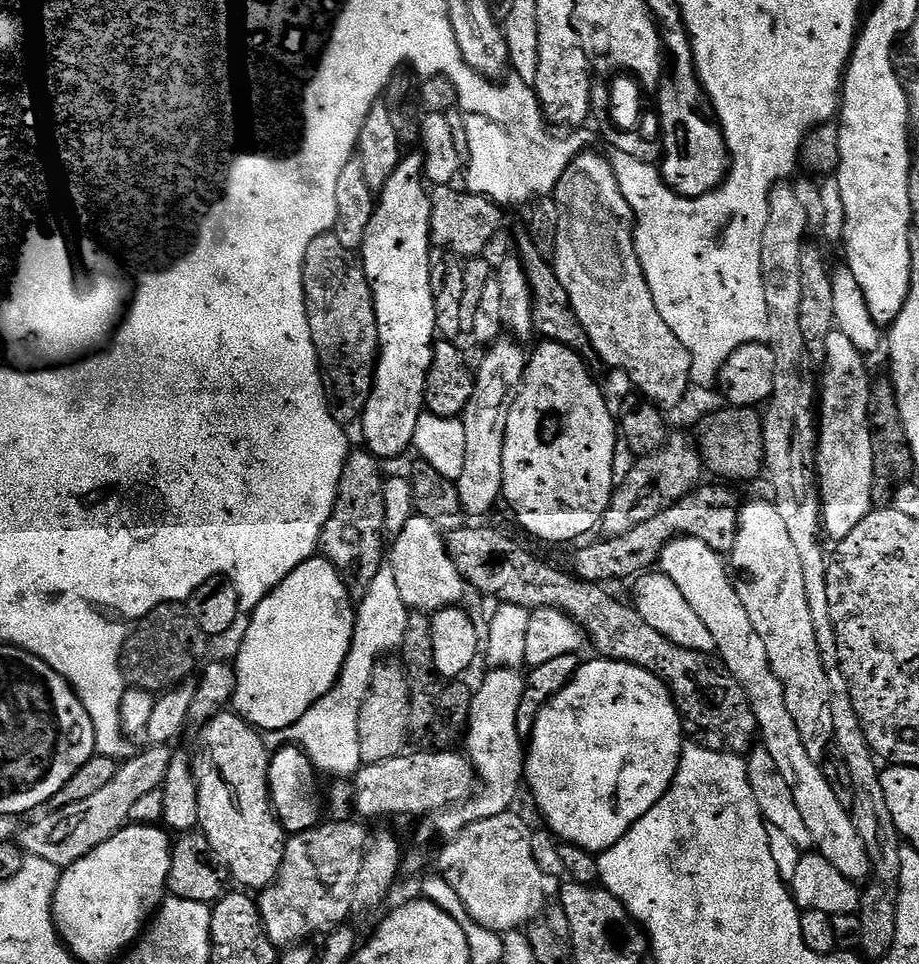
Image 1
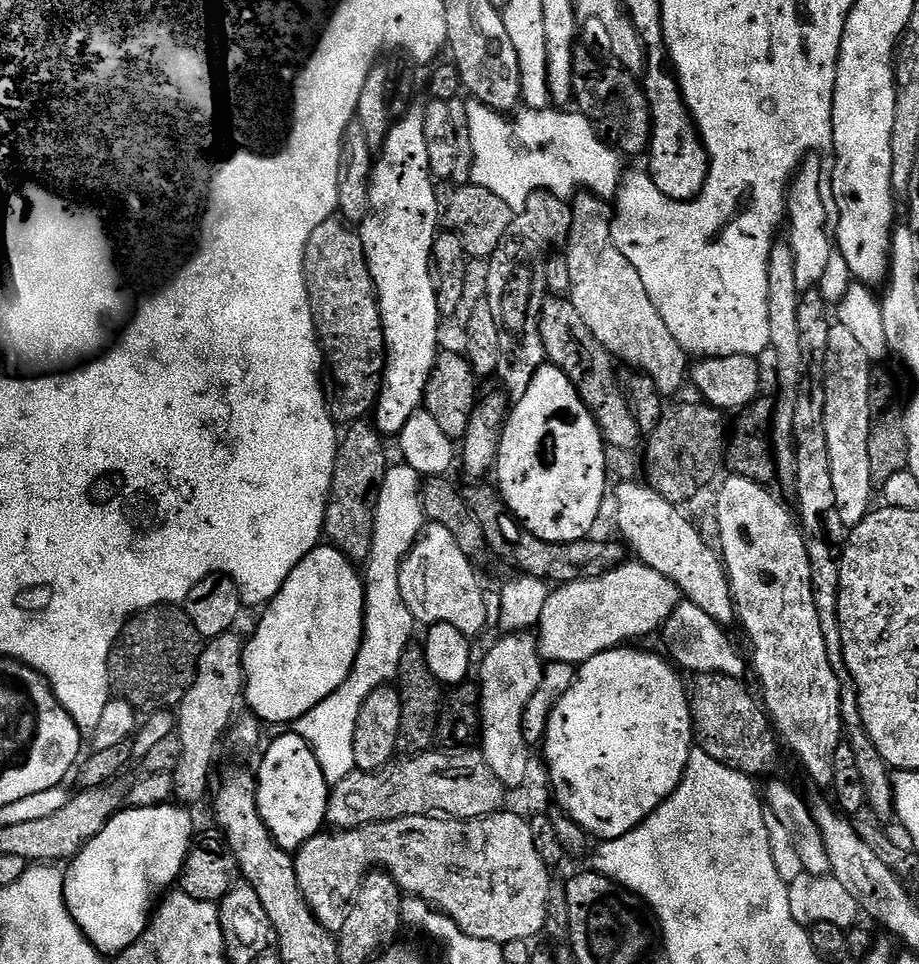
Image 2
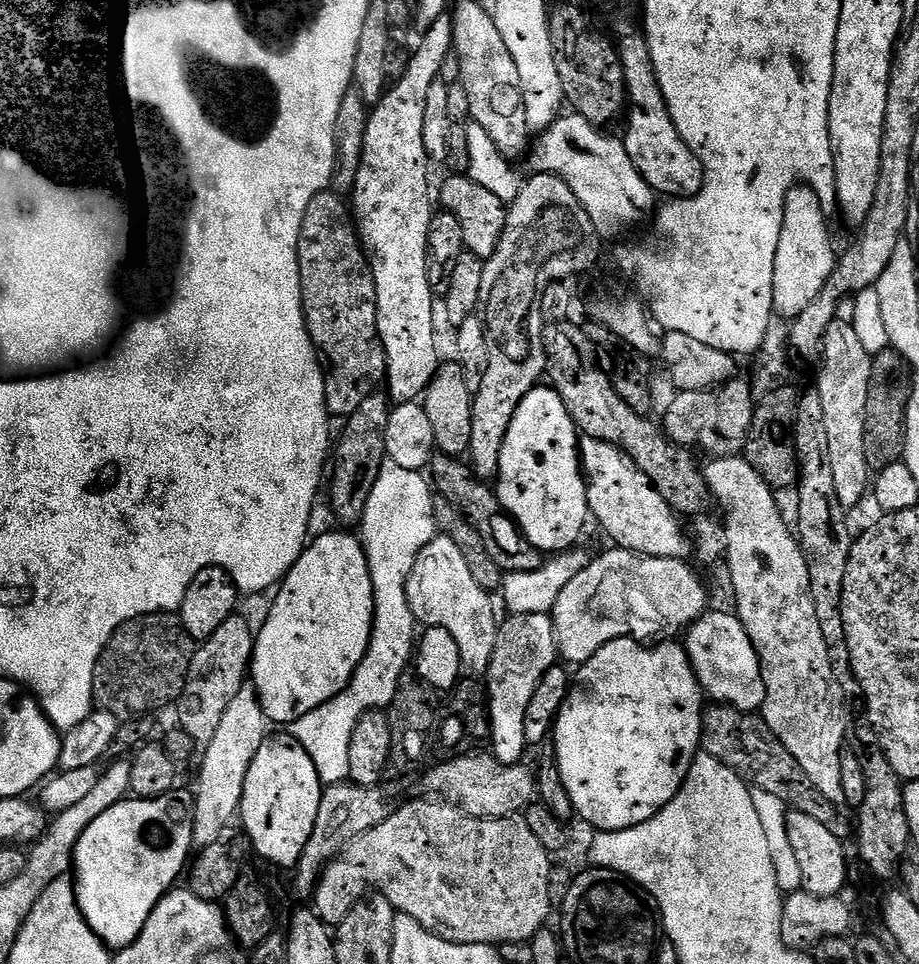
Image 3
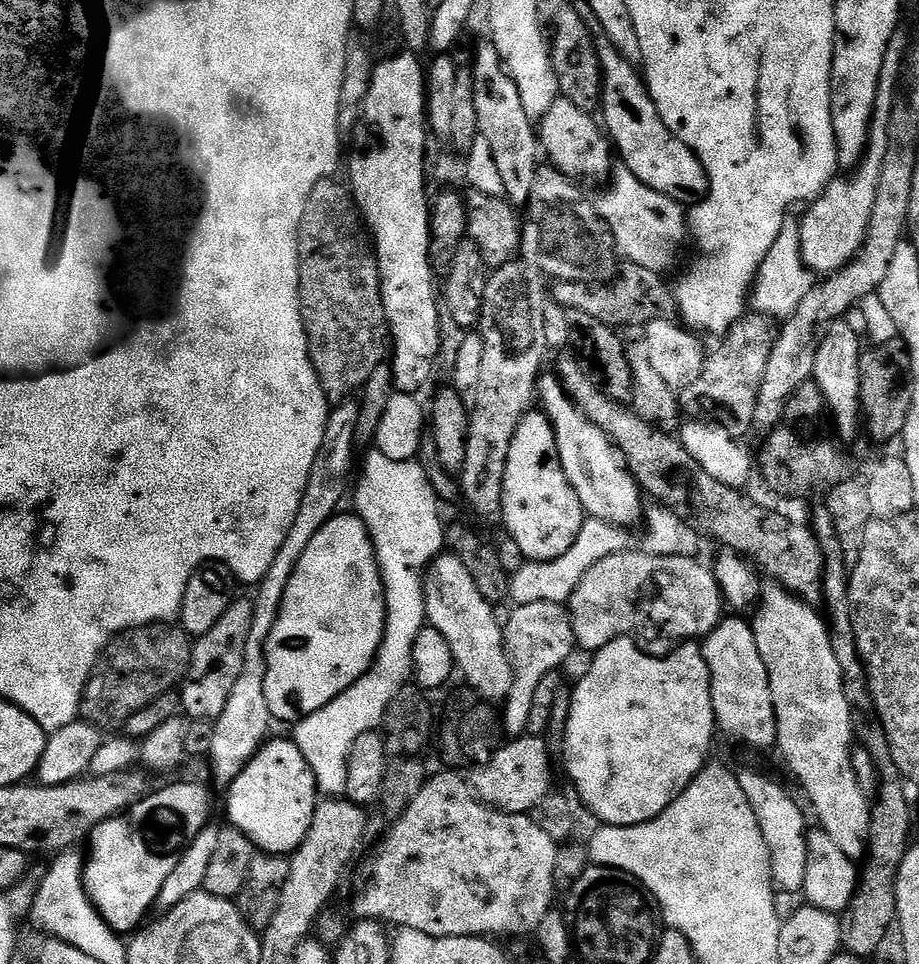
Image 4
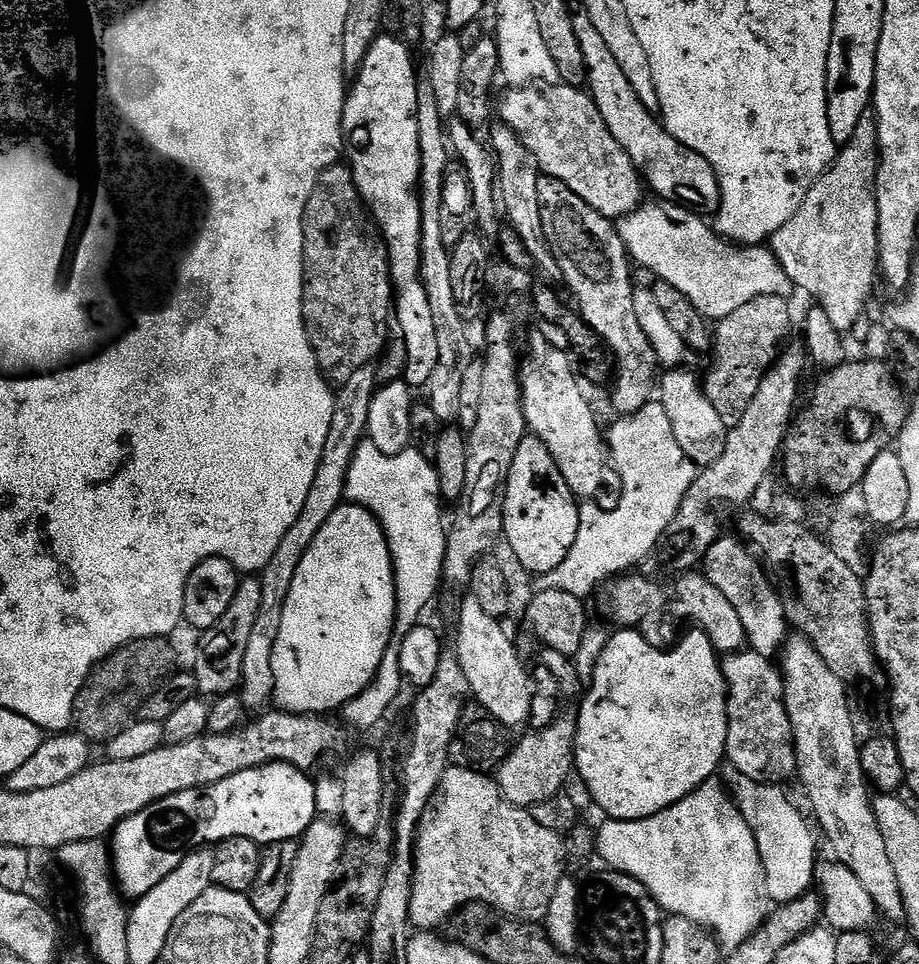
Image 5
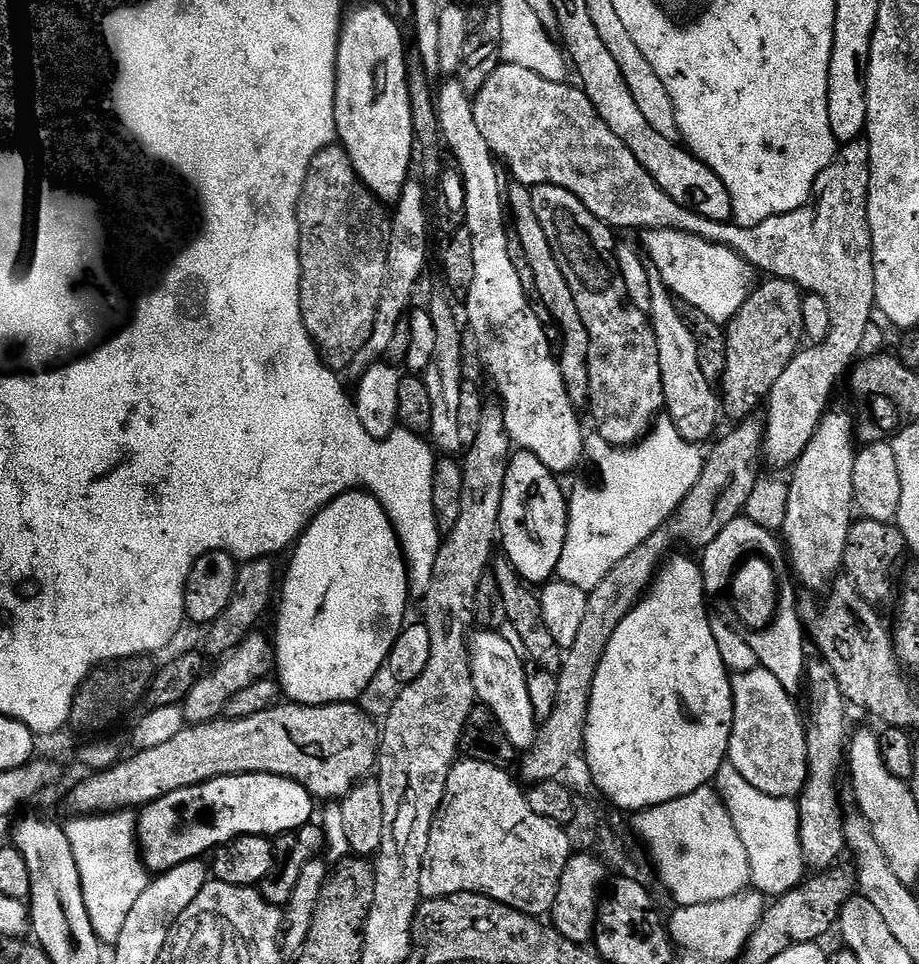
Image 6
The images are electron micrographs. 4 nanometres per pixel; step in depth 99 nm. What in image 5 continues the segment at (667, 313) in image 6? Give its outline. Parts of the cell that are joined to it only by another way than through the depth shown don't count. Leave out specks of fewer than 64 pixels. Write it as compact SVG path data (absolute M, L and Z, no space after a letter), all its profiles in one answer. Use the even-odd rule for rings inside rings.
M681 366L665 371L658 380L658 402L666 410L670 418L670 426L674 438L678 438L678 446L686 450L686 454L698 466L712 464L722 454L722 450L728 441L729 425L725 417L721 416L720 409L715 408L704 396L704 386L701 377L695 376L692 372L687 372L687 367Z

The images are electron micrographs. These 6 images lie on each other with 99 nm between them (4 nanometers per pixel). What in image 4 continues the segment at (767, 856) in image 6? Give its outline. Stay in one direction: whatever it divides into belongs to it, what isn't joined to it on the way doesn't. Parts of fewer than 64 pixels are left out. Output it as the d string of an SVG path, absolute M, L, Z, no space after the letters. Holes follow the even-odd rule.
M760 772L739 773L740 785L762 830L762 838L768 847L772 863L772 879L781 893L803 889L806 882L806 858L808 857L808 832L804 828L804 812L792 801L792 796L780 784L775 784Z

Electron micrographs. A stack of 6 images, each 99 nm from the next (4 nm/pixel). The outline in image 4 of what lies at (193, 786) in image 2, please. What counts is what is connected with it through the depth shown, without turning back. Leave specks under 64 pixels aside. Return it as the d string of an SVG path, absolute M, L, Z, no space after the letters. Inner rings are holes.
M233 599L226 614L222 614L222 618L214 622L214 630L210 630L192 644L192 660L179 689L180 706L185 717L217 718L225 709L230 692L237 685L238 676L242 674L253 608L251 599L240 599Z

